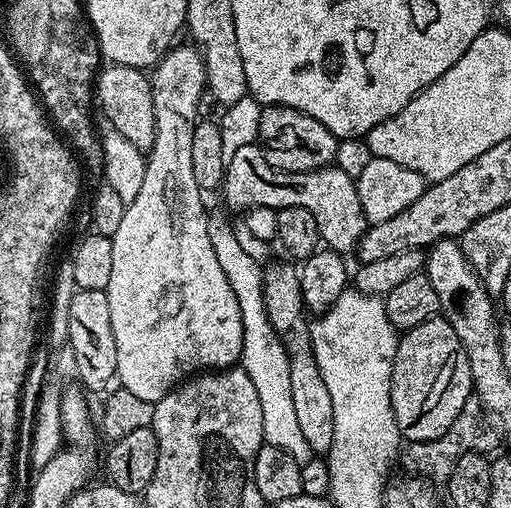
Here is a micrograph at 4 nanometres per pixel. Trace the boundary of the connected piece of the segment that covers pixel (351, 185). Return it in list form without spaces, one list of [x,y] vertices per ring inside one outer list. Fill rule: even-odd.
[[[258,142],[241,145],[237,153],[233,153],[232,159],[227,161],[227,172],[223,175],[221,195],[227,198],[228,205],[226,204],[226,206],[232,212],[234,212],[233,210],[239,211],[238,213],[246,213],[252,207],[274,207],[276,209],[280,207],[304,207],[309,209],[309,213],[313,213],[313,217],[317,221],[320,240],[330,250],[340,253],[354,252],[369,226],[365,213],[361,209],[361,197],[357,197],[355,180],[348,173],[343,172],[339,165],[322,167],[309,172],[285,172],[269,165],[267,152]]]

